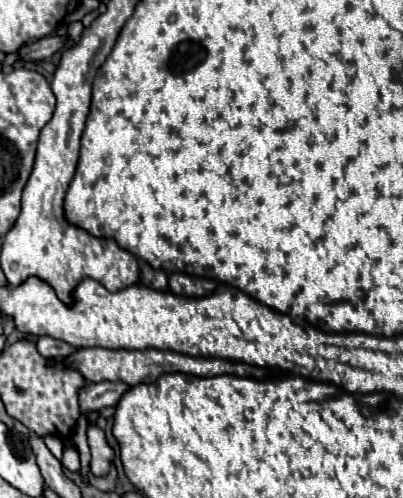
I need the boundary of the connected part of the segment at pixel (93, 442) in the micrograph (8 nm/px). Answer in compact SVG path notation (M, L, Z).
M90 425L88 427L88 443L90 443L90 451L92 451L92 475L94 477L106 477L112 461L114 461L114 449L108 445L106 433L100 427Z

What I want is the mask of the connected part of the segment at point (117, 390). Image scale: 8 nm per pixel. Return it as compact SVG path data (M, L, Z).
M110 381L88 383L80 391L80 407L82 407L82 413L94 411L94 409L112 407L112 405L118 403L118 399L122 399L122 395L126 391L130 391L130 387L126 383L110 383Z

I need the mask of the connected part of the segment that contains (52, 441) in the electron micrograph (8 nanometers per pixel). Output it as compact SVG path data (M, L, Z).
M46 435L44 437L44 443L46 443L46 447L52 451L52 455L56 457L56 459L62 459L62 451L64 451L64 445L62 445L62 441L58 439L58 437L50 437L50 435Z

